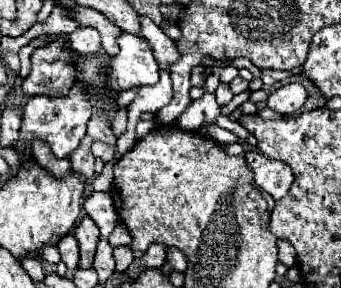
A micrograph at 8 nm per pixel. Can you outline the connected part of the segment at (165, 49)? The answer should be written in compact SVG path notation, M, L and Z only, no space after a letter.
M145 16L141 18L141 32L139 32L139 36L149 40L161 70L169 70L181 58L181 52L177 50L175 42L153 20L149 20Z

